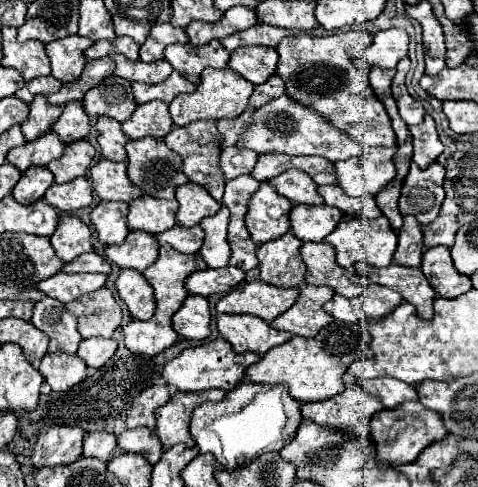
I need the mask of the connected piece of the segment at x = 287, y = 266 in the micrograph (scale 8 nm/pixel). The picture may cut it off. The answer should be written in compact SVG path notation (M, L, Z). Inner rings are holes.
M284 233L278 239L262 243L256 251L256 257L260 261L260 279L276 287L298 287L306 273L306 265L300 257L300 245L302 241L292 233ZM286 273L292 275L292 281L288 285L280 281Z

